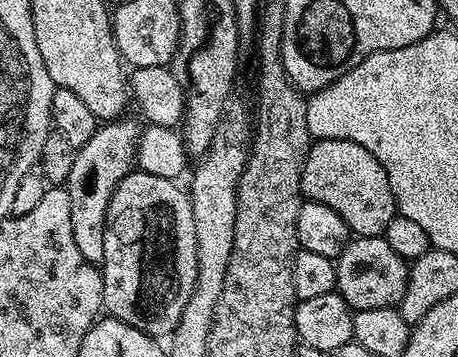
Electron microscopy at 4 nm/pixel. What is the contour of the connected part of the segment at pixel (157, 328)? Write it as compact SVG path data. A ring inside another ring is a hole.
M137 169L120 181L106 208L104 310L157 340L167 339L174 332L198 280L192 200L180 184Z

